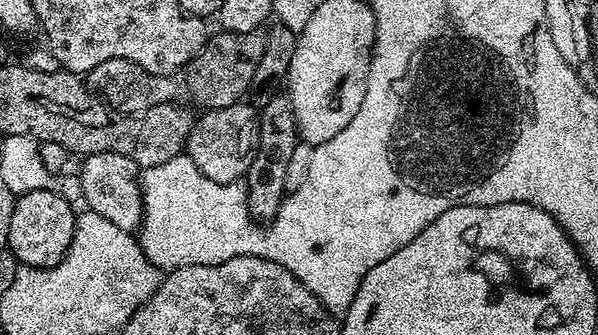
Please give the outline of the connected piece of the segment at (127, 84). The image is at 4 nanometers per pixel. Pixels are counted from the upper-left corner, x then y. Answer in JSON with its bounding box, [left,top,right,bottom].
[84,29,266,114]

